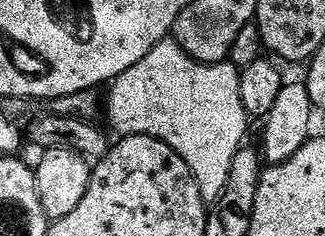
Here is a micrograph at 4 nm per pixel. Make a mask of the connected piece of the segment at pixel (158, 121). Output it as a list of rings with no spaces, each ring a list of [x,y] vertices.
[[[164,40],[110,83],[107,114],[120,135],[148,134],[172,146],[189,164],[203,201],[214,204],[225,192],[233,156],[247,134],[249,115],[239,95],[240,73],[230,61],[198,62],[178,41]]]

